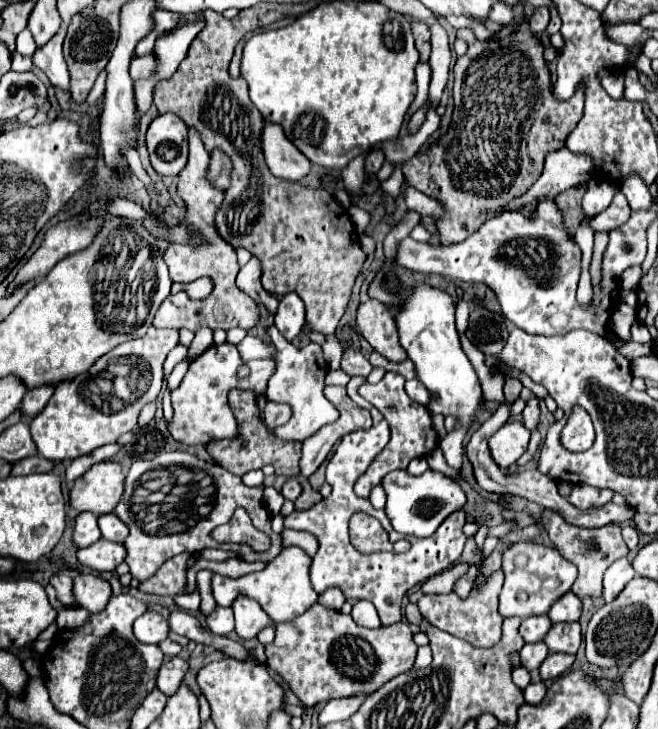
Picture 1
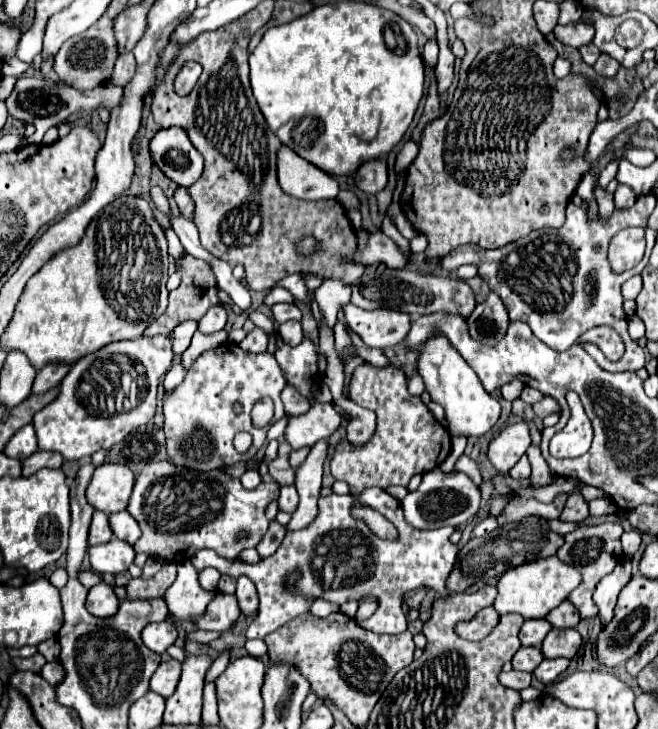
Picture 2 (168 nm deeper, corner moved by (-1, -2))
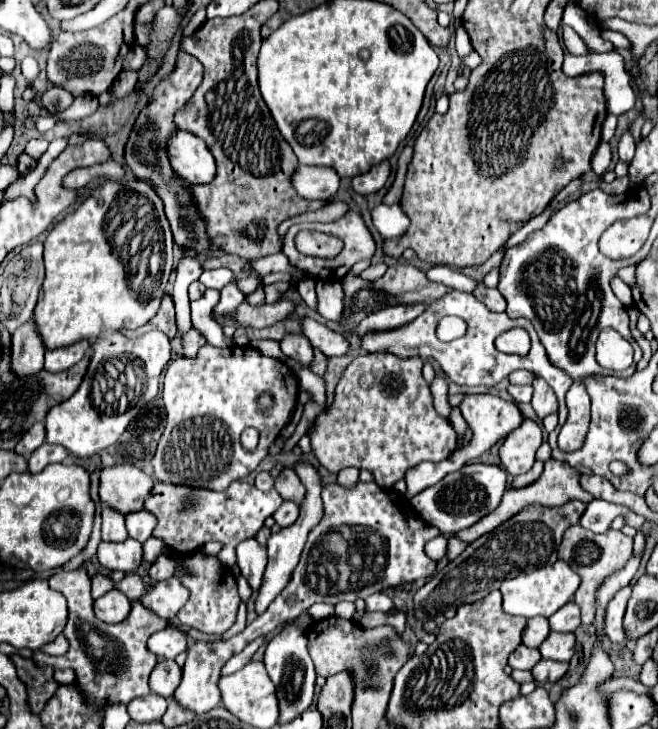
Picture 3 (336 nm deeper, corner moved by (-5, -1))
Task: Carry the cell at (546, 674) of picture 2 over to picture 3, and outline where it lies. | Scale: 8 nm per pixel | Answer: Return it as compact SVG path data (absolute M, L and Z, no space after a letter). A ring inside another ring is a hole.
M542 659L542 661L538 661L538 663L534 665L532 677L534 677L534 681L538 681L538 683L554 683L554 681L558 681L566 671L568 671L568 663Z

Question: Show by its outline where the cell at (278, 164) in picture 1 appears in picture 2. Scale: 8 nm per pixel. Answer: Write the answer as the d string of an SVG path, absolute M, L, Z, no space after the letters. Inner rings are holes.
M286 146L278 150L278 182L286 194L306 200L328 200L340 192L334 176L312 166Z

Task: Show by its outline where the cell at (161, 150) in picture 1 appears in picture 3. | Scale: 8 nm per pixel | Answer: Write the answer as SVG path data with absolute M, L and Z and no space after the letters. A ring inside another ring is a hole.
M178 131L172 135L168 155L172 169L192 185L210 183L216 177L216 161L212 153L206 149L202 139L188 131Z

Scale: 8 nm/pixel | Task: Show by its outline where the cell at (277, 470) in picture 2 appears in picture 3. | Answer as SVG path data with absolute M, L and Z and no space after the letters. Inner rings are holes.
M284 469L278 479L276 479L276 491L286 499L296 505L300 505L306 497L306 487L300 481L300 477L292 469Z

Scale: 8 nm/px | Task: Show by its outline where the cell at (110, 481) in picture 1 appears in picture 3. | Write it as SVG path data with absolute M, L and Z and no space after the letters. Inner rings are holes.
M130 463L114 465L102 469L100 477L100 501L108 503L112 509L128 515L144 507L154 479Z

